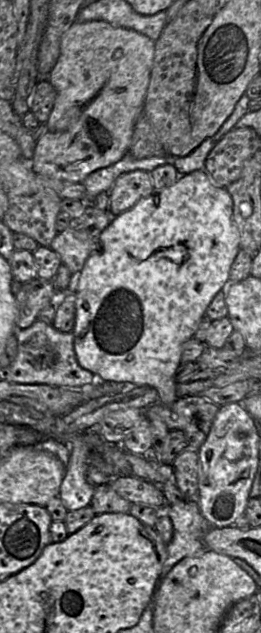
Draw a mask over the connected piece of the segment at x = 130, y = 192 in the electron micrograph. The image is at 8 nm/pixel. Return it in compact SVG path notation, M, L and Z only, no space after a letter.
M144 170L123 173L109 191L110 211L114 216L119 216L153 192L151 173Z

